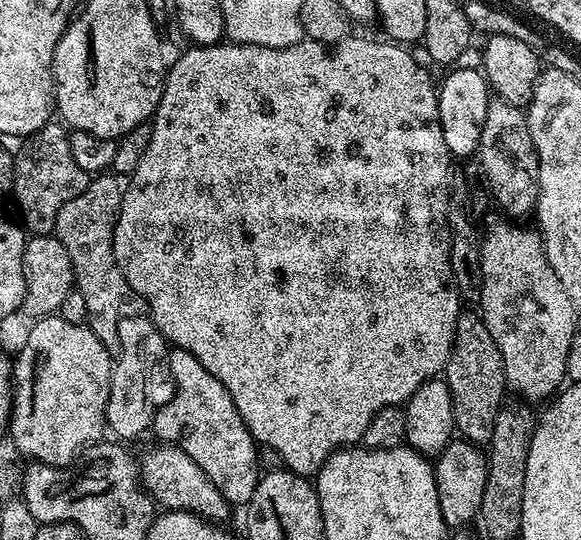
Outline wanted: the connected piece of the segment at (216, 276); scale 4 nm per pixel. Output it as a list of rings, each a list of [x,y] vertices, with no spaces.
[[[350,36],[341,42],[326,44],[324,42],[311,42],[302,40],[294,46],[287,48],[267,48],[266,46],[252,46],[239,42],[222,41],[216,46],[193,46],[185,50],[177,59],[172,59],[165,76],[163,96],[157,105],[157,113],[151,119],[153,131],[151,144],[147,144],[147,152],[139,160],[139,164],[128,175],[127,185],[121,196],[121,207],[117,213],[117,223],[113,233],[113,251],[115,260],[131,288],[143,296],[148,317],[159,328],[170,347],[191,352],[223,388],[235,400],[235,408],[239,416],[243,416],[243,424],[251,432],[254,442],[267,448],[275,448],[279,456],[285,461],[284,469],[292,470],[294,474],[302,476],[316,475],[327,459],[337,450],[353,448],[364,439],[367,424],[375,420],[375,416],[388,406],[401,406],[408,402],[416,390],[424,382],[430,382],[438,377],[449,363],[449,353],[453,347],[453,337],[457,327],[457,318],[463,313],[461,295],[457,293],[456,284],[453,283],[451,266],[452,228],[449,227],[449,197],[451,189],[451,173],[449,162],[451,155],[447,144],[443,140],[443,128],[439,124],[439,104],[437,103],[437,86],[426,67],[419,65],[412,53],[404,45],[392,40],[372,42],[369,38],[356,38]]]

